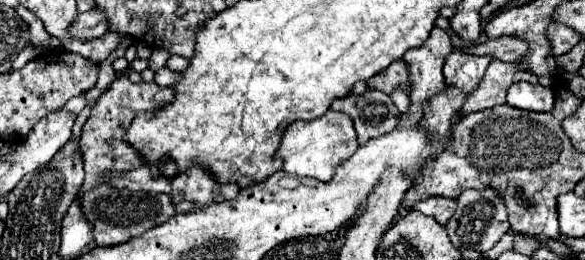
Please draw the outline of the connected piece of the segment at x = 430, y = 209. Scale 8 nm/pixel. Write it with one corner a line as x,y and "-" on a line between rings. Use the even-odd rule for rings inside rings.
427,198
427,200
417,202
417,206
413,206
413,210
435,218
441,226
445,226
449,222
455,208
457,208
457,202
449,200
449,198

